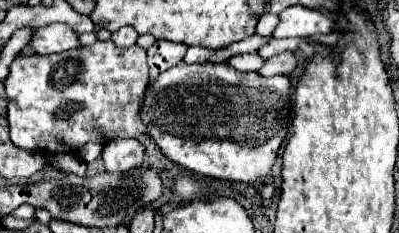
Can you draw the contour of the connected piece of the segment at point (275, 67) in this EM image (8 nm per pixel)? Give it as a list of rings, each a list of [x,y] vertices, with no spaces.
[[[280,52],[272,58],[266,58],[262,68],[258,70],[260,76],[276,76],[276,74],[292,74],[298,66],[298,60],[292,52]]]

